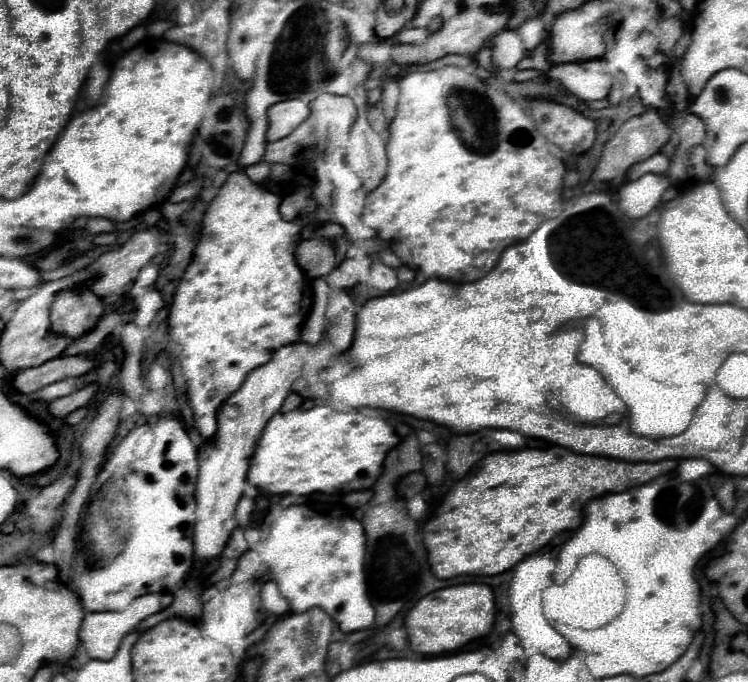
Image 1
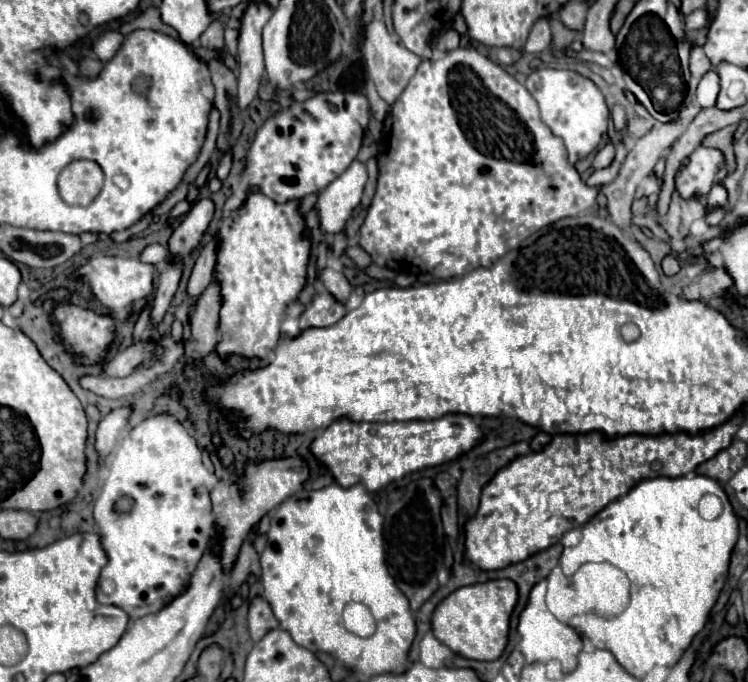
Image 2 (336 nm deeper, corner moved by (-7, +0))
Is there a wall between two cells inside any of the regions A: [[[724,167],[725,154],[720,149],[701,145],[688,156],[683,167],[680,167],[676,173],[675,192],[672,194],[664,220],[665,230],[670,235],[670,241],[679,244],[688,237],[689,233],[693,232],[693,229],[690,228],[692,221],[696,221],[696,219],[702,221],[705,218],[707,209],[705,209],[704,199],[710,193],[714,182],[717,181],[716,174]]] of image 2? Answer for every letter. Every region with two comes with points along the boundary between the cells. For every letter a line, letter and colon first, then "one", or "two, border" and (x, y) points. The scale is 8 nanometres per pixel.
A: two, border (675, 191), (681, 198), (698, 198), (703, 201)

